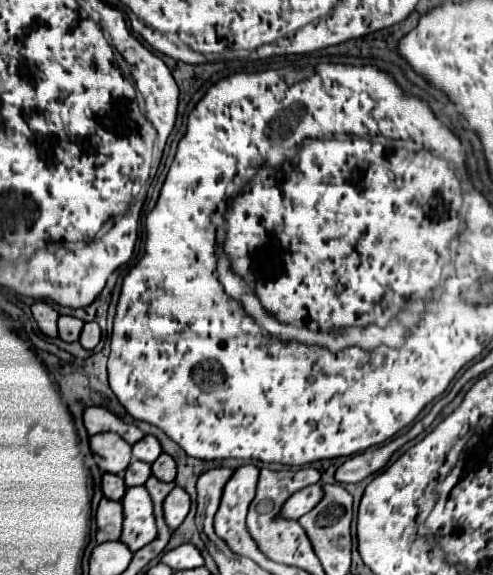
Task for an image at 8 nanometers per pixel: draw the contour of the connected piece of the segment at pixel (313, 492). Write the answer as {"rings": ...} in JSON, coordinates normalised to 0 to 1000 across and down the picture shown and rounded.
{"rings":[[[631,842],[623,849],[611,849],[606,856],[598,856],[574,880],[574,901],[582,904],[606,904],[615,894],[623,894],[631,883],[639,883],[639,877],[647,877],[647,870],[655,866],[655,845],[651,842]]]}

